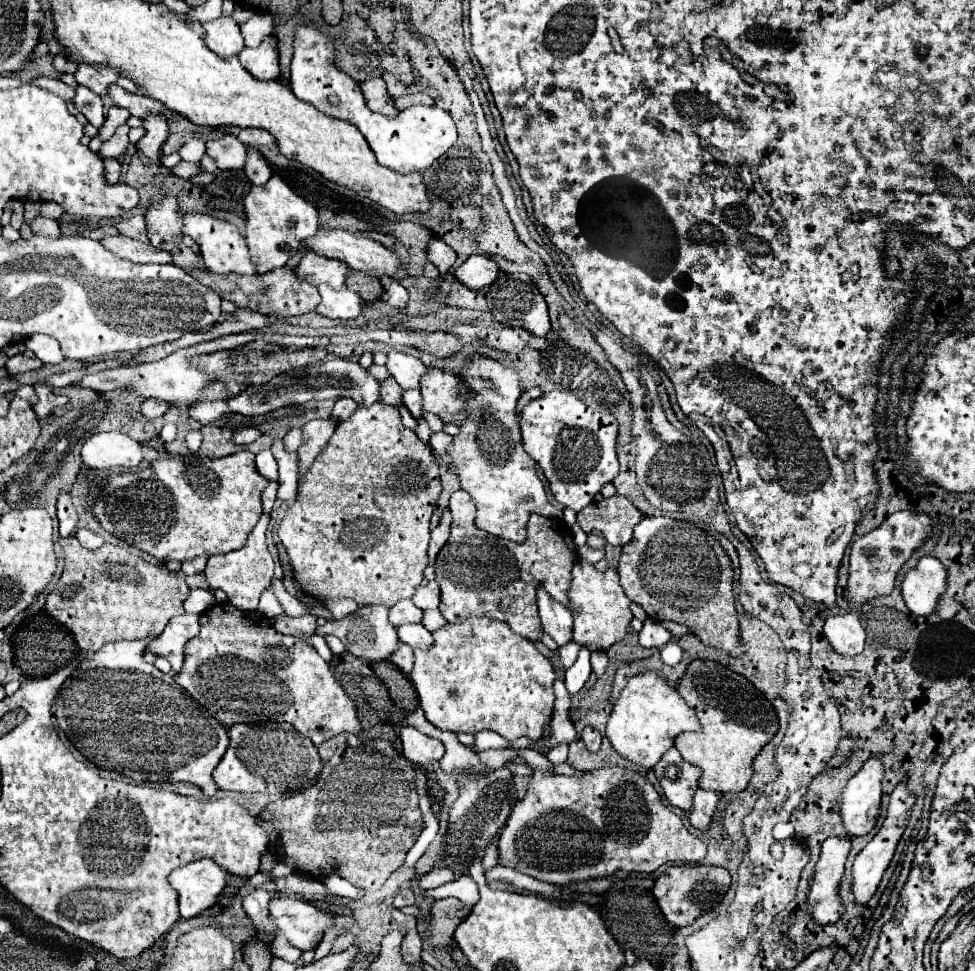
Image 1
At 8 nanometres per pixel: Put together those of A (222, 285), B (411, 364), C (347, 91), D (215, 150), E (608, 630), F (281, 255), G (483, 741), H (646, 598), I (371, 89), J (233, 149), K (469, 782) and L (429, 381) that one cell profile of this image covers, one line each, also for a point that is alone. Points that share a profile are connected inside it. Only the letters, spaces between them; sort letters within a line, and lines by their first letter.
A
B
C
D J
E
F
G
H
I
K
L

